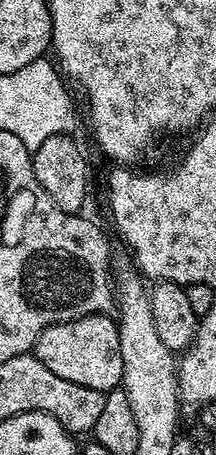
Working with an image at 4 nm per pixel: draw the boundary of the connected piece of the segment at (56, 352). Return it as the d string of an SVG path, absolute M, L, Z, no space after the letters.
M112 315L84 316L43 330L35 354L47 370L59 374L59 378L67 378L67 382L79 382L79 386L91 386L91 390L103 393L122 387L123 354L119 354L117 322Z

